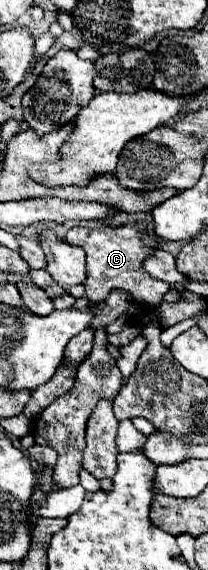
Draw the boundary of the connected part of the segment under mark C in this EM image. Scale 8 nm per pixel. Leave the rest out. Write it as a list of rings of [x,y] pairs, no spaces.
[[[128,222],[122,226],[108,226],[108,224],[98,224],[94,228],[90,226],[74,226],[68,230],[66,240],[70,244],[76,244],[80,248],[84,248],[86,252],[86,296],[90,302],[102,302],[110,290],[120,288],[126,292],[134,292],[132,294],[136,298],[136,302],[142,302],[148,308],[156,308],[164,294],[170,290],[170,286],[166,282],[154,280],[150,278],[144,268],[142,262],[144,258],[148,258],[150,254],[154,254],[154,250],[158,248],[158,244],[150,238],[150,234],[144,230],[142,222]]]

